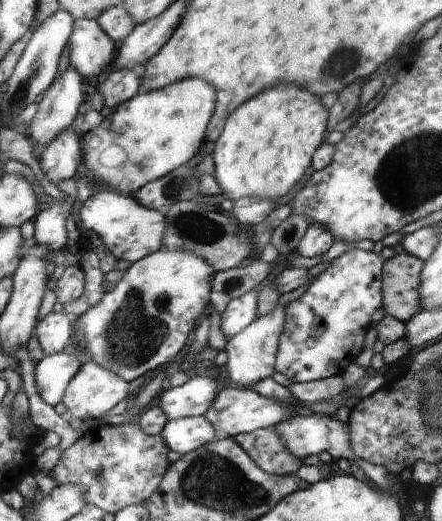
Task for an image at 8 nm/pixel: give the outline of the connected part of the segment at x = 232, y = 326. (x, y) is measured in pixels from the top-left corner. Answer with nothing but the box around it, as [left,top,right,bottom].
[220,289,259,337]

